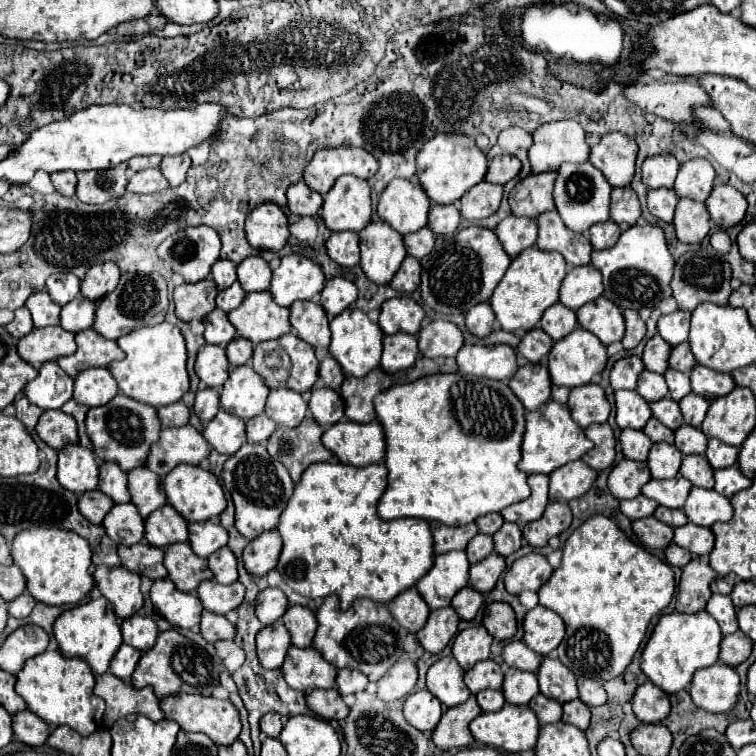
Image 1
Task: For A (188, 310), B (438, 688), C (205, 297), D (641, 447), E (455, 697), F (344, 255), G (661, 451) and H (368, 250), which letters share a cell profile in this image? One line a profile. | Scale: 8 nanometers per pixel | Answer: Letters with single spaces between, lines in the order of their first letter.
A C
B E
D
F
G
H

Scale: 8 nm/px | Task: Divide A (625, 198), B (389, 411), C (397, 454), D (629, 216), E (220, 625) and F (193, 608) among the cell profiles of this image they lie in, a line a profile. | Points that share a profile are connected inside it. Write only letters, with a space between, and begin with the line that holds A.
A D
B C
E
F

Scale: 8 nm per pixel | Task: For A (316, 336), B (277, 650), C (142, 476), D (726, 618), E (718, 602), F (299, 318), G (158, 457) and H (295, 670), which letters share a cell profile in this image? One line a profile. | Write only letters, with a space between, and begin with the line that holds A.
A F
B
C
D E
G
H

